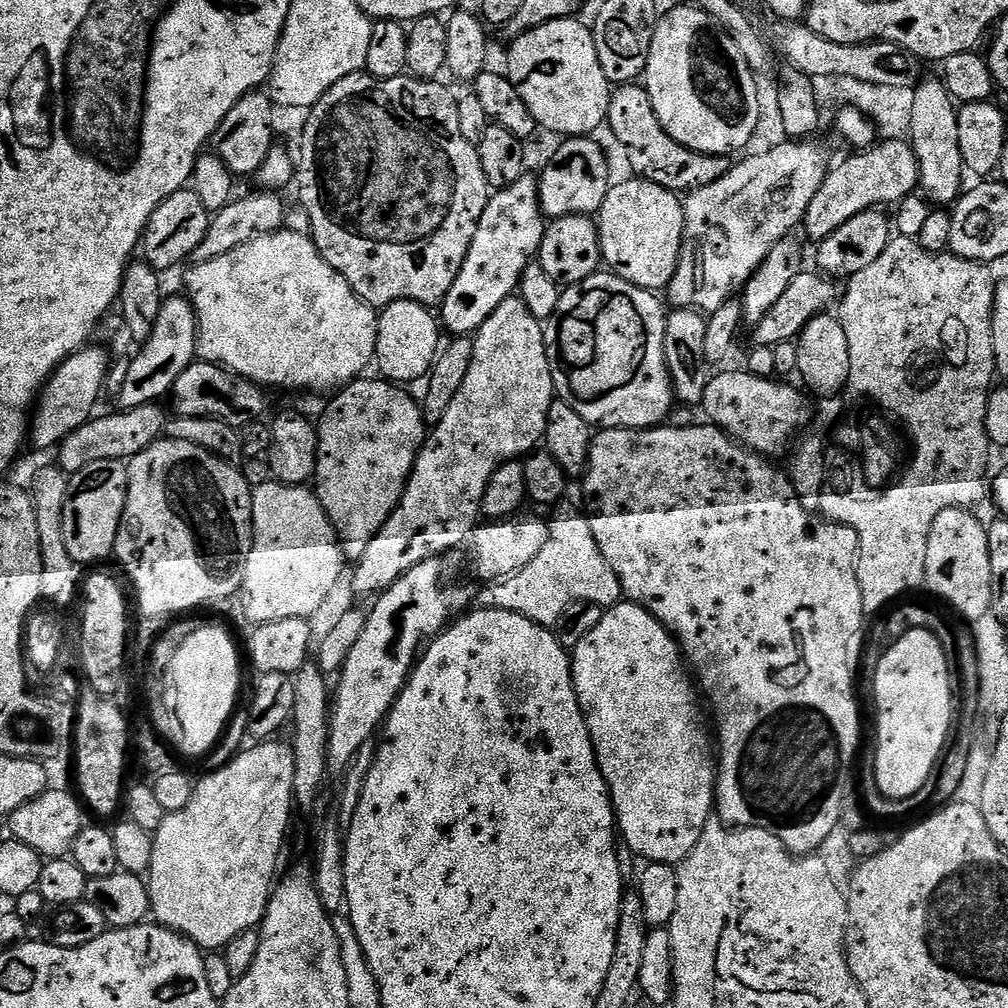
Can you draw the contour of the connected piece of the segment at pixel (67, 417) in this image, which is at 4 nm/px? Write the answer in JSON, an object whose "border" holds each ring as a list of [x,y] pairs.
{"border":[[[85,346],[62,361],[44,385],[30,420],[30,440],[36,448],[56,448],[74,430],[78,430],[78,426],[92,419],[97,411],[96,403],[102,397],[108,379],[110,356],[102,349],[92,347]]]}

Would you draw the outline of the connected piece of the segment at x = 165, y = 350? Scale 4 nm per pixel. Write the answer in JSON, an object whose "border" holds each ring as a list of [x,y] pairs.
{"border":[[[184,294],[172,296],[169,300],[167,297],[160,305],[158,322],[154,322],[150,338],[145,344],[139,345],[140,354],[134,356],[122,391],[116,397],[117,405],[122,410],[136,409],[138,406],[157,403],[162,396],[167,397],[184,369],[197,359],[197,338],[196,311],[192,301]]]}

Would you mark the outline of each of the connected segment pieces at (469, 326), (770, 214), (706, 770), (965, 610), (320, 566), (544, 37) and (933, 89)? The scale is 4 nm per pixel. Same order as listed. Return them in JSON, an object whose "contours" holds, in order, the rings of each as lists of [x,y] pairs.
{"contours":[[[[526,174],[518,178],[514,186],[506,186],[489,195],[478,230],[470,242],[466,262],[462,262],[454,286],[450,286],[444,303],[438,308],[443,327],[447,331],[449,328],[453,337],[474,334],[482,322],[486,322],[486,318],[519,289],[520,279],[539,253],[545,227],[546,217],[540,211],[540,186],[535,175]]],[[[787,142],[758,157],[737,159],[718,182],[710,182],[710,186],[702,186],[702,190],[687,193],[683,201],[684,241],[680,247],[680,261],[666,289],[673,309],[695,308],[705,314],[718,310],[718,306],[733,299],[743,289],[772,247],[780,240],[789,239],[792,231],[803,225],[806,210],[830,171],[827,154],[818,145],[810,143]]],[[[617,602],[605,611],[602,622],[598,622],[598,626],[594,626],[594,630],[590,630],[590,634],[586,634],[586,638],[582,638],[582,642],[578,642],[578,646],[571,649],[570,655],[572,657],[574,690],[578,694],[578,702],[582,714],[586,718],[586,726],[590,730],[590,738],[596,751],[596,761],[602,770],[604,781],[608,783],[608,793],[612,795],[612,809],[616,811],[616,826],[623,843],[625,840],[629,850],[637,852],[641,856],[641,861],[679,865],[680,861],[685,860],[694,850],[698,838],[702,838],[702,830],[706,830],[709,820],[713,819],[718,752],[713,741],[712,744],[708,741],[708,732],[704,729],[704,716],[700,713],[699,702],[696,701],[698,692],[694,687],[693,677],[686,667],[686,661],[676,637],[669,632],[664,623],[658,618],[654,618],[654,614],[646,611],[641,604]]],[[[967,508],[942,510],[930,526],[930,538],[926,542],[926,574],[924,584],[936,596],[941,596],[952,608],[957,608],[968,622],[976,621],[991,613],[992,595],[990,594],[990,546],[986,546],[988,530],[985,521],[976,517],[975,511]]],[[[256,484],[252,493],[252,549],[246,558],[246,574],[238,593],[253,625],[282,618],[312,618],[328,600],[344,572],[346,557],[340,538],[311,487],[299,484]]],[[[580,18],[551,20],[511,41],[510,47],[512,49],[508,52],[508,68],[506,67],[508,81],[514,86],[514,90],[518,90],[522,102],[526,102],[530,114],[543,131],[545,128],[548,132],[557,132],[560,138],[591,137],[605,127],[613,89],[606,74],[602,74],[598,50],[587,23],[584,25]]],[[[940,78],[921,79],[913,88],[913,92],[914,107],[908,136],[918,158],[919,187],[933,205],[955,205],[962,195],[962,189],[965,187],[964,176],[966,177],[966,169],[962,162],[962,146],[958,146],[957,101],[953,100],[952,95],[946,90],[943,79]]]]}

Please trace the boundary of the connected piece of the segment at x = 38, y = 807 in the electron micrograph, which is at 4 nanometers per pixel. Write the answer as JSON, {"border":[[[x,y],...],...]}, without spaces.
{"border":[[[56,786],[49,787],[38,798],[18,806],[11,816],[7,817],[6,824],[11,839],[30,846],[44,860],[63,860],[71,857],[74,842],[78,842],[78,834],[86,827],[84,820],[85,805],[75,791],[63,792]]]}

